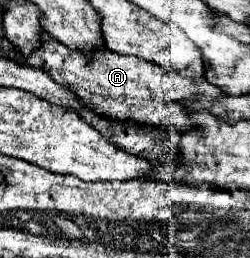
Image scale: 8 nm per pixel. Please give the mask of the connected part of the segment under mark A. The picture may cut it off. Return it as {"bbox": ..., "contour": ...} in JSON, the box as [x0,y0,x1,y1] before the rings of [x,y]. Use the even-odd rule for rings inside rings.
{"bbox":[19,38,223,132],"contour":[[[45,38],[41,48],[33,52],[31,58],[19,58],[21,64],[29,64],[35,68],[43,68],[55,82],[67,84],[67,88],[75,90],[77,96],[83,98],[83,102],[93,104],[103,112],[103,116],[109,118],[109,112],[119,112],[121,118],[129,116],[139,122],[147,122],[153,126],[173,126],[175,130],[187,132],[193,128],[193,122],[187,118],[183,108],[179,106],[183,100],[189,100],[197,94],[207,94],[213,98],[223,96],[223,92],[209,84],[205,78],[193,80],[183,78],[179,74],[171,74],[165,68],[139,60],[135,56],[123,56],[109,50],[95,52],[93,60],[87,60],[83,52],[69,50],[65,44],[59,44],[55,38]]]}

